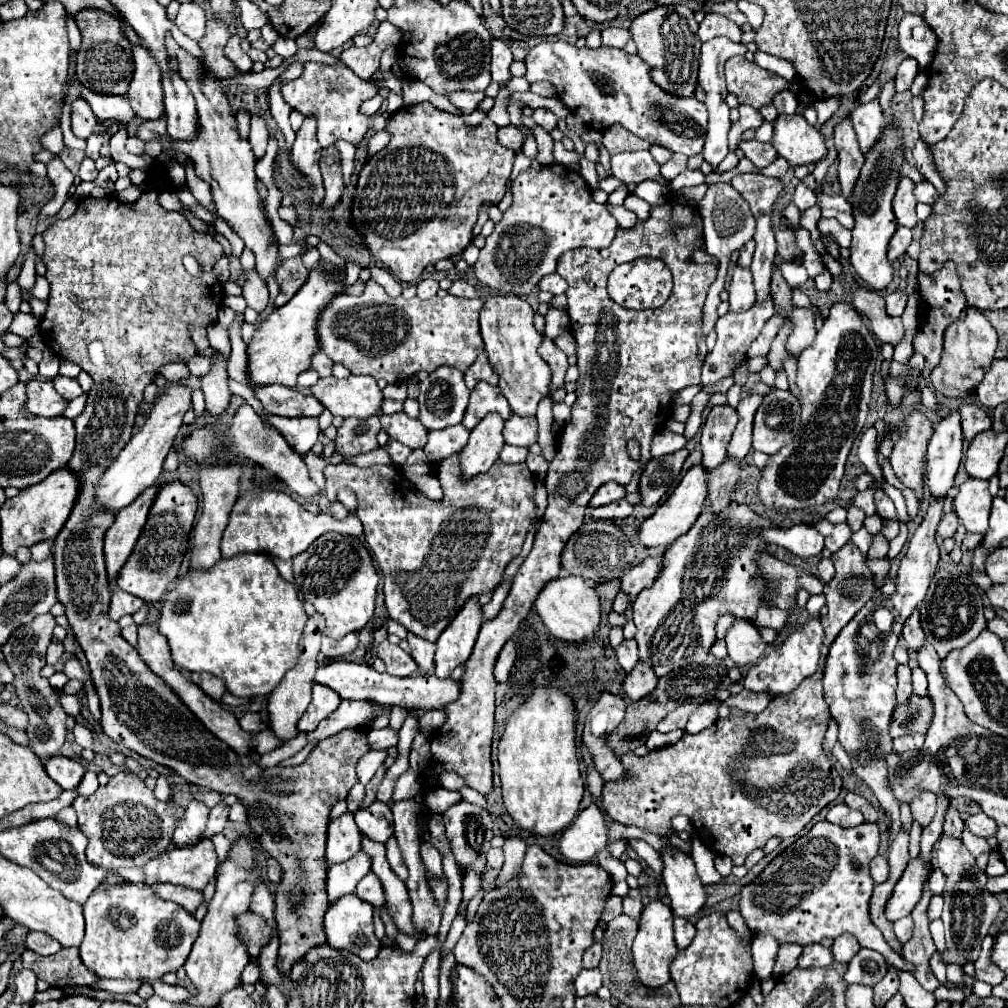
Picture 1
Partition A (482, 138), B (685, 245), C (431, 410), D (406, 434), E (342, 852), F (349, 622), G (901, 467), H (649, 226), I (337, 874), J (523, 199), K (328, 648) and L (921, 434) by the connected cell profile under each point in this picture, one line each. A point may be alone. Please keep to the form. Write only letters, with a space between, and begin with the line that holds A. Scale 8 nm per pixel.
A
B H
C
D
E
F
G L
I
J
K

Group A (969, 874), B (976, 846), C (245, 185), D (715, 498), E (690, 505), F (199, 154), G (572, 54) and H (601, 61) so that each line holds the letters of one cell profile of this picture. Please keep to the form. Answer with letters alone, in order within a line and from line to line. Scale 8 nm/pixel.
A
B
C F
D
E
G H

